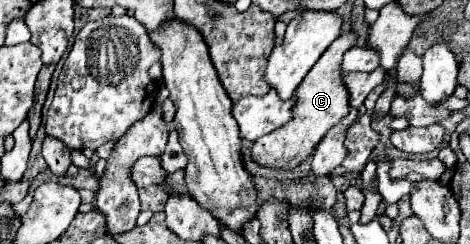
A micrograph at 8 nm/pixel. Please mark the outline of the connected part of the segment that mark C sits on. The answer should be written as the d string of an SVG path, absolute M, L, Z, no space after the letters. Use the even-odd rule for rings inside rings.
M346 32L338 36L330 44L330 48L320 56L318 64L314 64L314 68L306 74L306 78L294 92L296 104L292 108L294 112L292 120L286 126L278 128L278 132L274 132L272 136L262 136L262 140L258 140L252 146L250 154L256 164L274 170L294 170L312 154L312 150L318 146L318 140L322 140L322 136L330 130L330 124L346 116L350 106L348 106L346 90L342 88L342 80L340 80L342 70L338 68L338 62L342 62L342 52L346 52L346 48L352 48L354 44L356 44L354 32Z

